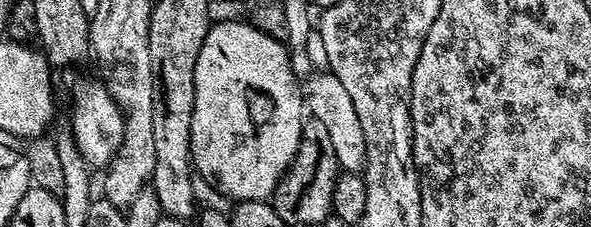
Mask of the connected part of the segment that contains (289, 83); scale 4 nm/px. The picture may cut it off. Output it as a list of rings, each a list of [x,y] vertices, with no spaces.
[[[242,19],[211,24],[204,47],[200,47],[200,59],[196,59],[190,157],[196,172],[235,202],[273,198],[279,179],[296,155],[303,120],[304,93],[290,66],[287,46]]]

